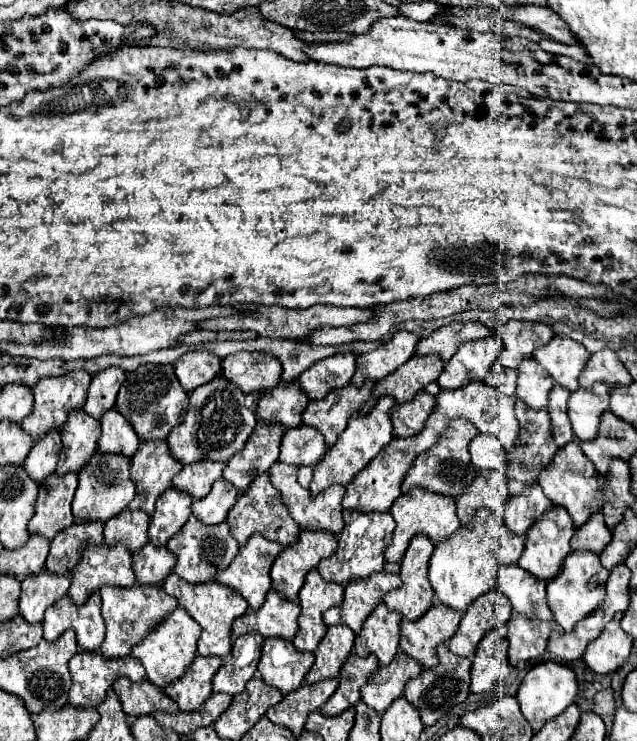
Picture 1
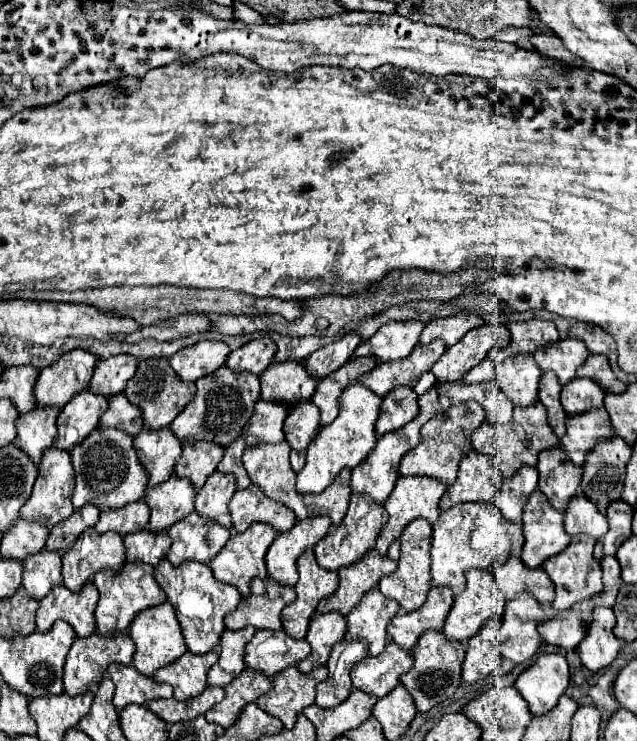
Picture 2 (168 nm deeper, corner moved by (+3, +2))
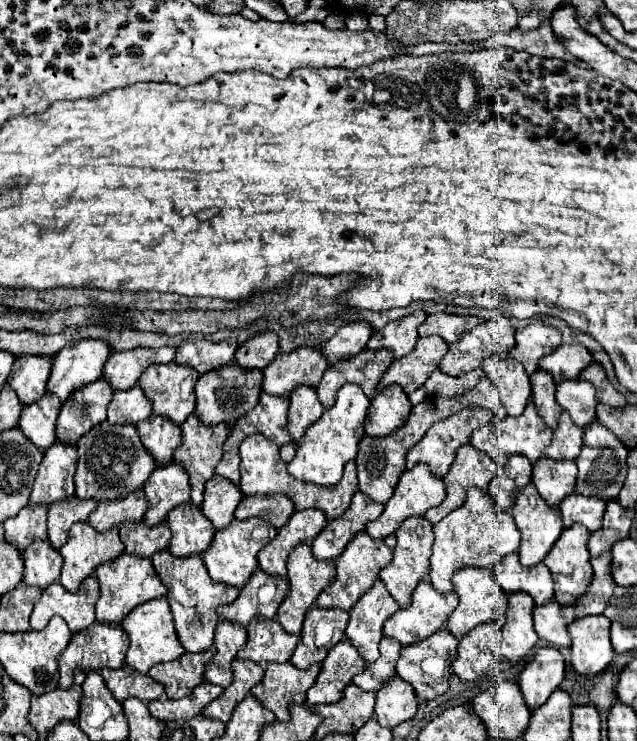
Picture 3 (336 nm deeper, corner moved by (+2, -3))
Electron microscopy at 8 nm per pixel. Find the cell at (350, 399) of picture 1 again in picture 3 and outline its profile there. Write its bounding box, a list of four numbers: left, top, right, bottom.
[316,348,394,408]

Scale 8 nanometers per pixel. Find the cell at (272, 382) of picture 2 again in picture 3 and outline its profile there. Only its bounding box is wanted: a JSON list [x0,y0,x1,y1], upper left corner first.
[264,346,328,394]

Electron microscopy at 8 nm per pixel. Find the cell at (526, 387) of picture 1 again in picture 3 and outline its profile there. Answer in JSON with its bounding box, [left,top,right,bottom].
[482,356,530,416]

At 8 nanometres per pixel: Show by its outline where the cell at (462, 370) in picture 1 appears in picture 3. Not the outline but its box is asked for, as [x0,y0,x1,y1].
[438,316,516,376]

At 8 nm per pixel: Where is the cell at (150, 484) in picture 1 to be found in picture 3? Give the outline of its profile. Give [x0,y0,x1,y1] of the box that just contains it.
[136,414,182,466]

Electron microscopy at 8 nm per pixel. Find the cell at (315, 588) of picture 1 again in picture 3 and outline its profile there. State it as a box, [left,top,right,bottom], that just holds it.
[278,544,334,634]

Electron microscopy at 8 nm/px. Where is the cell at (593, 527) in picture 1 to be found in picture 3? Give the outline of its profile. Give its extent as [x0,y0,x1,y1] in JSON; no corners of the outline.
[560,494,606,532]

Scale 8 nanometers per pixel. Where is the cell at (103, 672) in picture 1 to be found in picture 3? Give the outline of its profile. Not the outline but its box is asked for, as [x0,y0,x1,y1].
[58,622,130,688]

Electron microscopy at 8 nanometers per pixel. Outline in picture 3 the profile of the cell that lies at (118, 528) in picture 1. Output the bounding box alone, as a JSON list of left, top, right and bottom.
[88,490,148,530]

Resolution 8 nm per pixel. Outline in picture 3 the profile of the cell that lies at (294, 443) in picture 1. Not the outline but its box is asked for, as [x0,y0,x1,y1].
[288,384,324,442]

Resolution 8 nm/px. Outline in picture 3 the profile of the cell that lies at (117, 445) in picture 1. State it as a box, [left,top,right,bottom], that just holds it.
[108,384,152,424]

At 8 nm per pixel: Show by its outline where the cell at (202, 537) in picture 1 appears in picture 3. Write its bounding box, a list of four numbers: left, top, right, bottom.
[168,504,214,558]

